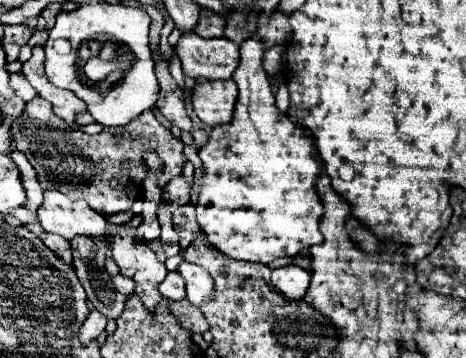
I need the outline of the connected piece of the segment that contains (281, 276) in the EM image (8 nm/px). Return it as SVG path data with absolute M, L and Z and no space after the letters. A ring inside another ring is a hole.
M286 265L272 271L272 285L288 299L302 299L310 285L310 273L296 265Z

